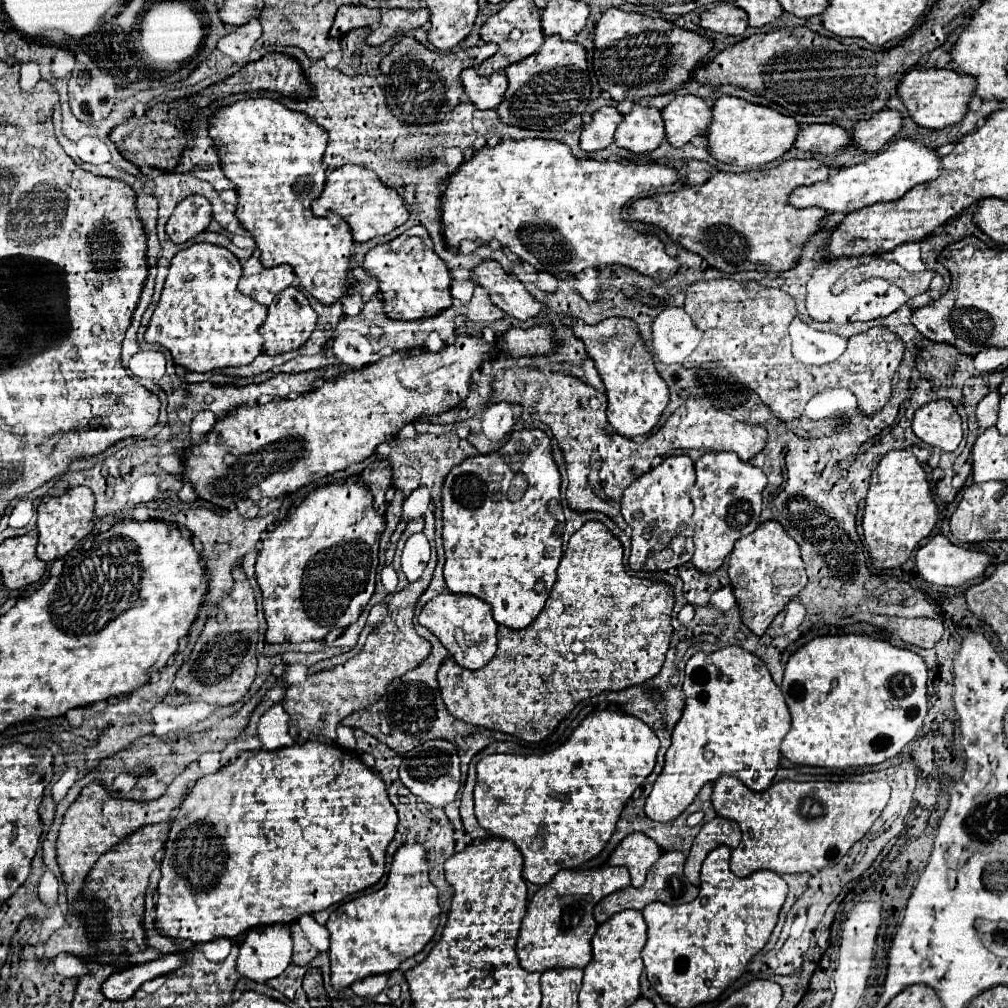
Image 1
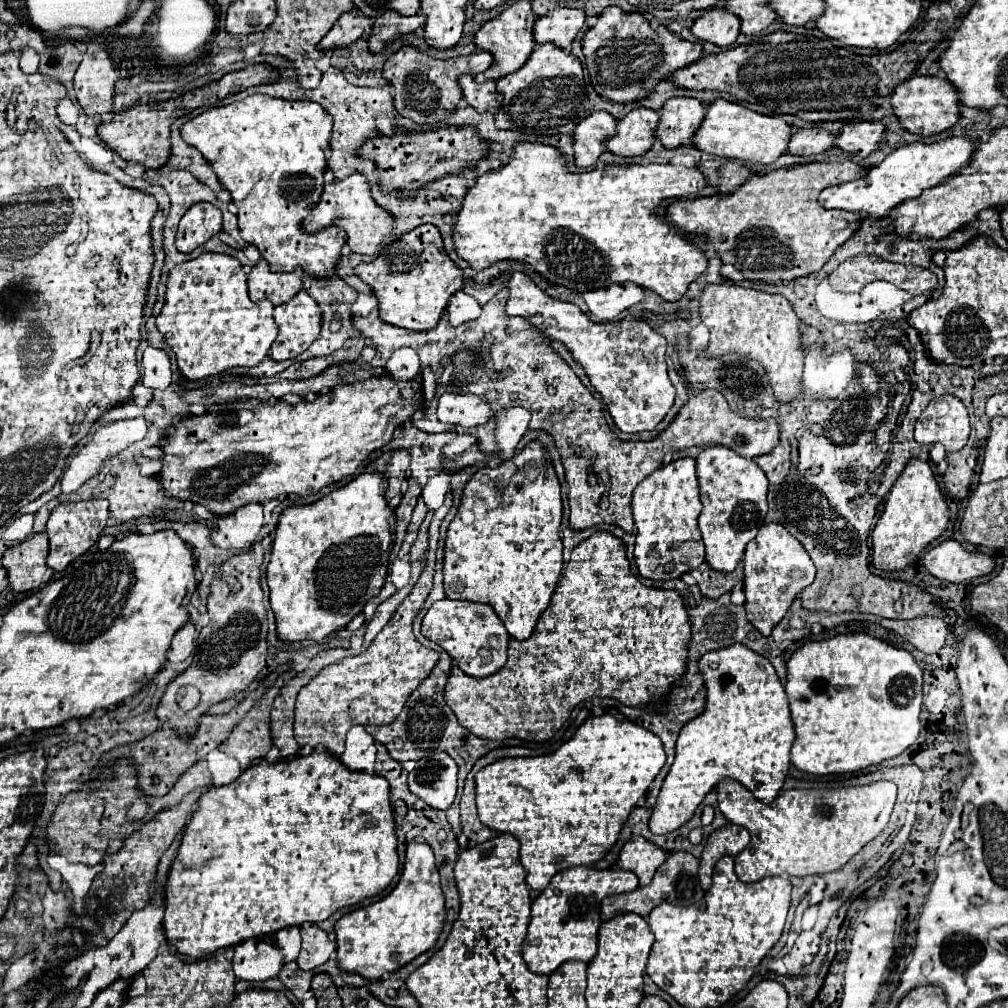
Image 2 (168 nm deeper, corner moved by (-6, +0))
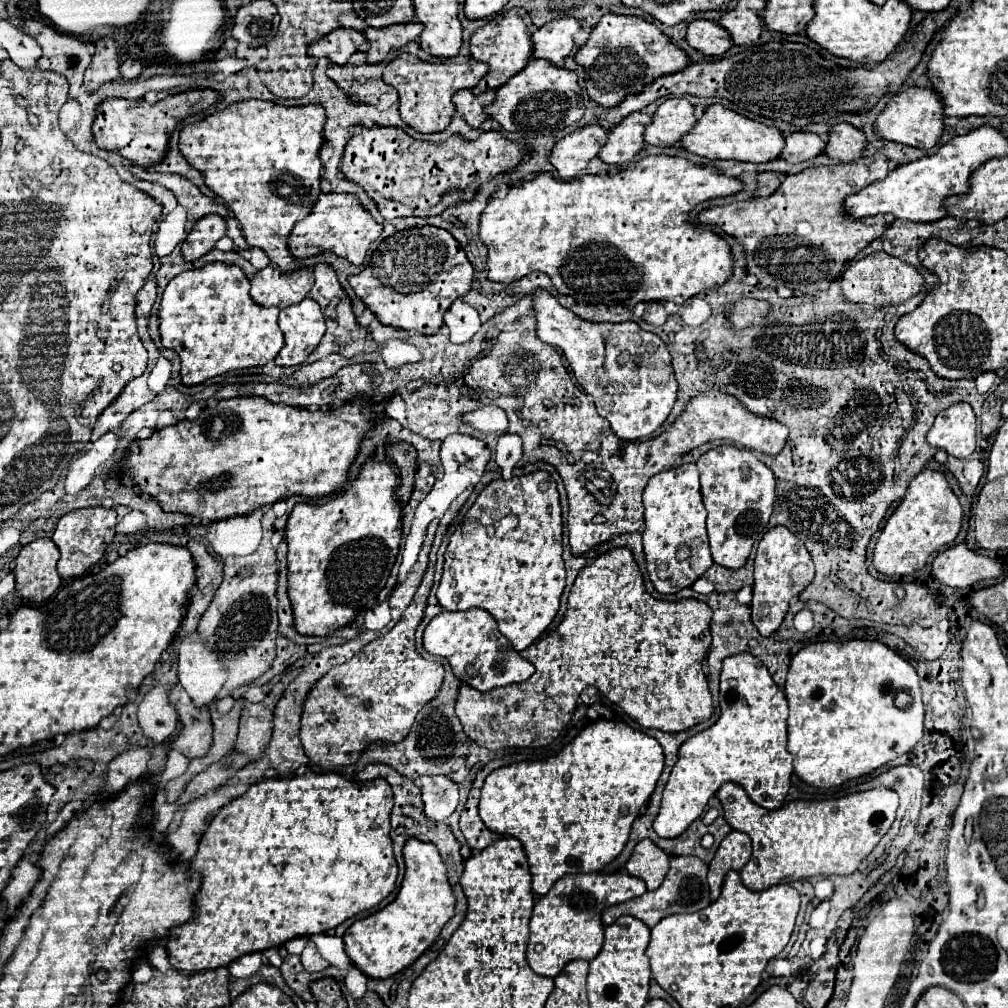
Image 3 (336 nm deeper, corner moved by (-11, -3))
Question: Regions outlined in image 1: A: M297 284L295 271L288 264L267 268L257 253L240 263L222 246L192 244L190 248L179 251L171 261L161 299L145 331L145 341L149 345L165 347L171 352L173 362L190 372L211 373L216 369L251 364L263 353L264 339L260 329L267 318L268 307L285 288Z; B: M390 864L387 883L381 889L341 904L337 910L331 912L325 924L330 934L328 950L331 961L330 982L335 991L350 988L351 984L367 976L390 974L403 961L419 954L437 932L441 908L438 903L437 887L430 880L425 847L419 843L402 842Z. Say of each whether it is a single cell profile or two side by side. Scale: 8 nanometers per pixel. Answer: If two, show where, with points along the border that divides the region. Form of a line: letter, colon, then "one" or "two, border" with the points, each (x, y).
A: two, border (242, 263), (237, 288), (267, 307)
B: one

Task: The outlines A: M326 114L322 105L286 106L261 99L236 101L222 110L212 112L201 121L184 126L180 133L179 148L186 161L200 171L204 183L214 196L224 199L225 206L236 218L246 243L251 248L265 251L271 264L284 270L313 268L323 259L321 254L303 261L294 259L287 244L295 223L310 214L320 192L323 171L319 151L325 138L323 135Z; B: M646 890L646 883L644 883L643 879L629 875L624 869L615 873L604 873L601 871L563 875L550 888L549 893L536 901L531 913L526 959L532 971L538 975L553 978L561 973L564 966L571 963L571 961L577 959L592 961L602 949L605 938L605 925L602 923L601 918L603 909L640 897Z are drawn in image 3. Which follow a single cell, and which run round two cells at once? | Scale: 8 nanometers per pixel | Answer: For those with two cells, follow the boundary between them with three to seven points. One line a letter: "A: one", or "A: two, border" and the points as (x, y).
A: one
B: one

